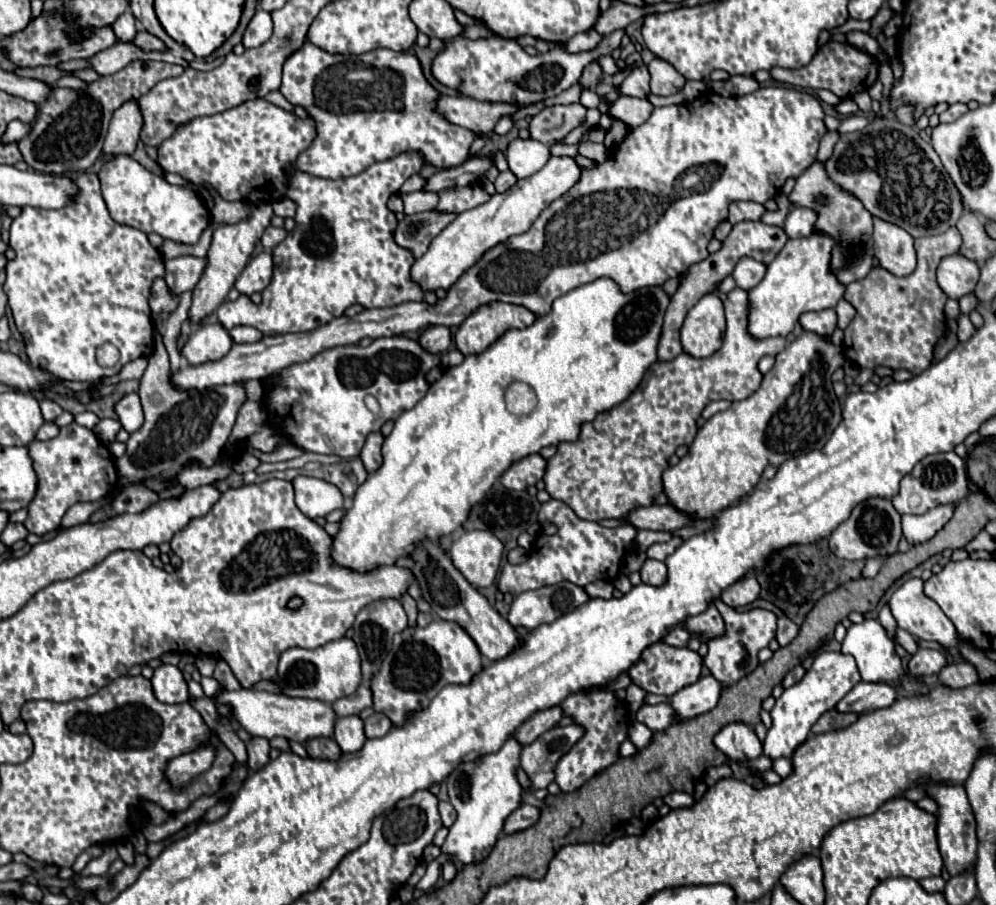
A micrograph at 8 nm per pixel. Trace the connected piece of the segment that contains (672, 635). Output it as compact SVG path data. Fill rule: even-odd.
M673 627L667 631L667 635L663 637L663 643L673 645L673 647L685 647L689 641L689 631L685 631L683 627Z

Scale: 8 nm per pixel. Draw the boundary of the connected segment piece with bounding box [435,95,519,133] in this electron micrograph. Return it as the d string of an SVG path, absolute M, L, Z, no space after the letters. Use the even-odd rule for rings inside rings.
M441 95L435 105L435 111L443 119L475 133L491 133L495 123L515 109L519 109L519 105L483 105L481 101L449 95Z

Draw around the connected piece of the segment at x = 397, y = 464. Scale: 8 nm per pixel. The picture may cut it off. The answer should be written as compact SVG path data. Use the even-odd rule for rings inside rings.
M597 279L593 283L587 285L579 285L575 289L571 289L569 293L561 295L559 299L553 301L553 311L545 317L539 317L533 325L521 329L509 329L503 337L499 337L499 341L495 341L487 351L483 351L481 355L469 355L465 357L465 361L457 367L447 368L441 379L437 379L435 383L431 383L427 395L409 411L403 411L399 415L399 419L395 421L395 427L391 431L391 435L383 441L383 463L377 471L369 473L369 477L365 479L365 483L361 483L355 491L353 497L353 507L345 509L343 519L339 521L339 533L333 537L333 549L331 549L331 561L339 567L347 567L359 573L369 573L379 569L381 565L395 565L399 557L411 557L411 553L415 551L417 543L421 541L437 541L445 535L451 535L453 531L457 531L459 527L463 527L463 523L467 521L473 505L477 505L485 493L491 489L491 485L519 459L539 453L539 449L549 447L549 445L559 445L563 441L577 441L579 439L579 427L587 421L593 421L597 413L603 413L603 409L611 409L615 405L619 405L619 401L623 401L623 397L627 397L627 393L631 393L631 389L635 389L635 385L639 385L639 381L643 379L643 373L647 371L647 367L651 363L657 361L657 341L661 335L661 323L663 323L663 313L667 309L667 301L669 297L663 293L661 287L647 287L647 289L639 289L635 293L619 293L619 287L615 285L615 281L611 279ZM511 381L525 381L529 383L539 397L539 405L537 409L527 415L527 417L517 417L517 415L509 415L505 411L505 389Z

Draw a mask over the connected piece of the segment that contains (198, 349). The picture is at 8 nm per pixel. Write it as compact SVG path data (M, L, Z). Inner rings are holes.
M213 319L191 333L187 345L183 347L183 355L191 365L201 365L207 361L219 361L229 353L231 345L233 339L229 331Z

